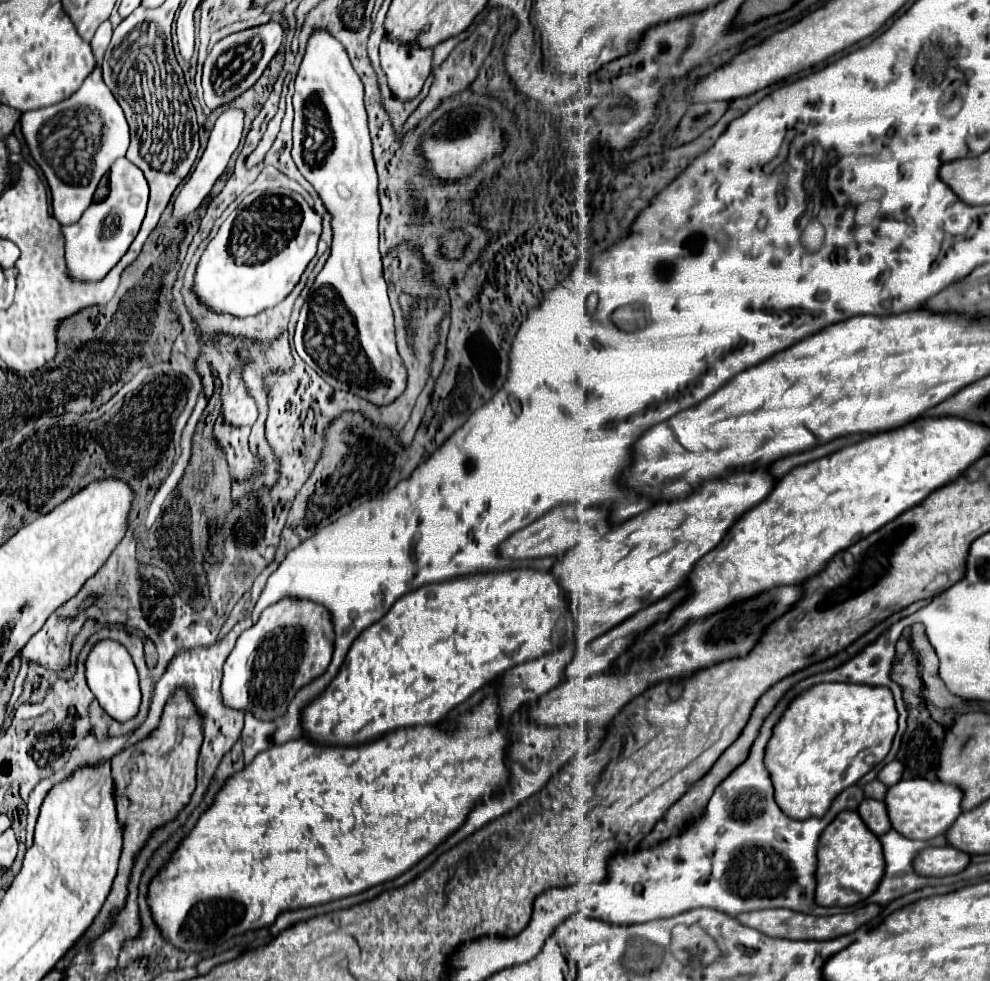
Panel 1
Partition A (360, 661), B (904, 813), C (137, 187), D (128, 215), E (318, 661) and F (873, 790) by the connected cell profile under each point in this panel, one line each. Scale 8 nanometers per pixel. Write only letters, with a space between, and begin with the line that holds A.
A
B
C D
E
F

